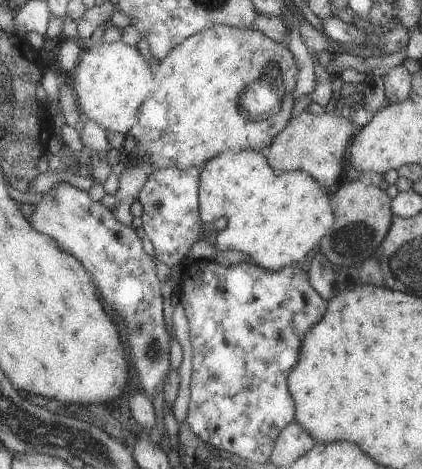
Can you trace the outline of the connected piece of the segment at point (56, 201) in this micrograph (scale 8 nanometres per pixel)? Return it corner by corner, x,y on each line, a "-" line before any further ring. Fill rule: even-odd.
62,181
41,196
29,218
32,226
57,241
62,250
84,263
104,300
124,318
128,328
132,363
141,389
149,396
161,391
167,378
170,338
162,322
162,296
156,263
146,254
142,238
125,225
102,202
92,200
86,190

